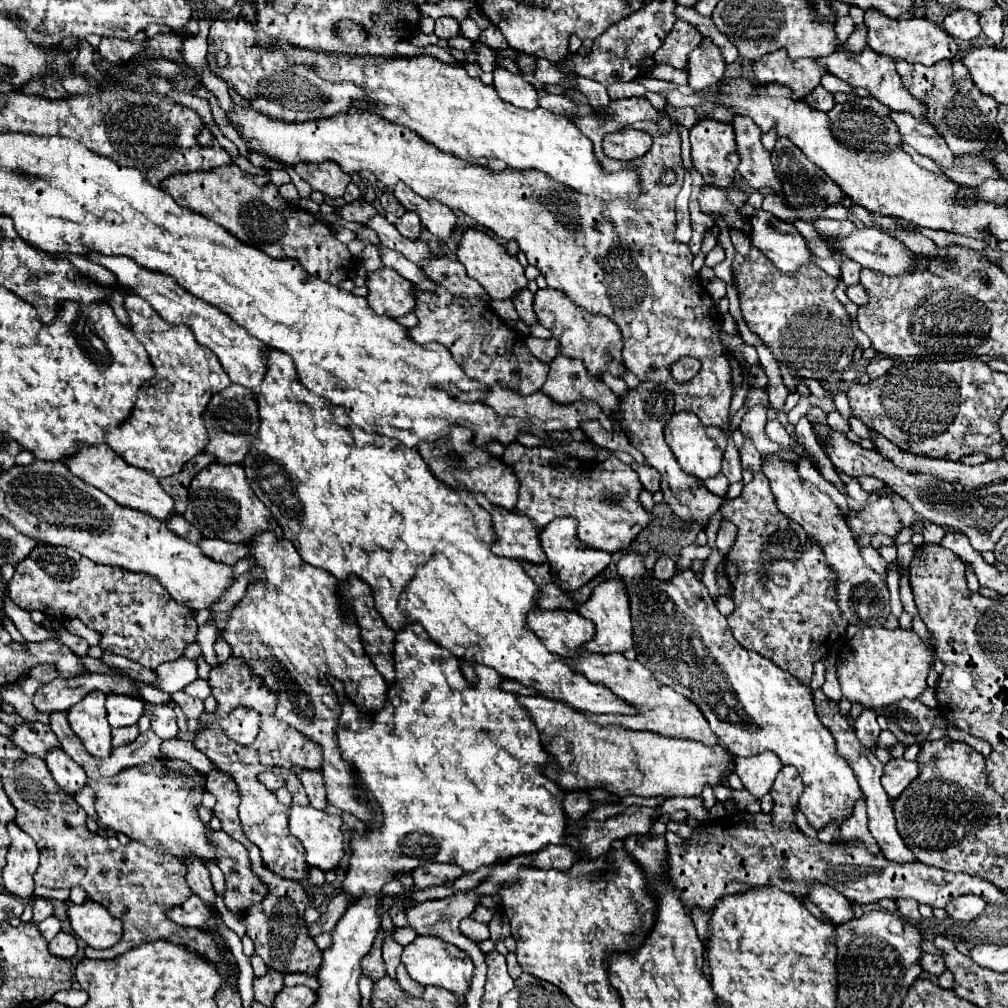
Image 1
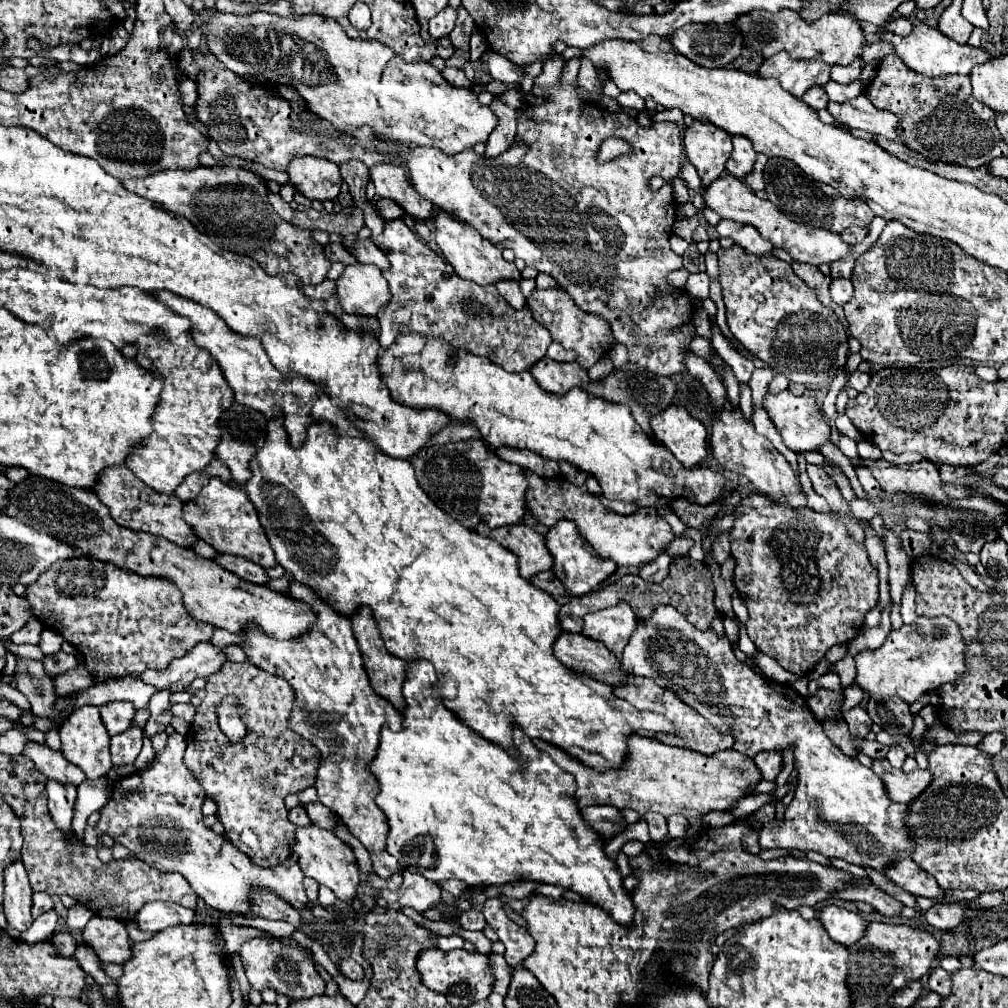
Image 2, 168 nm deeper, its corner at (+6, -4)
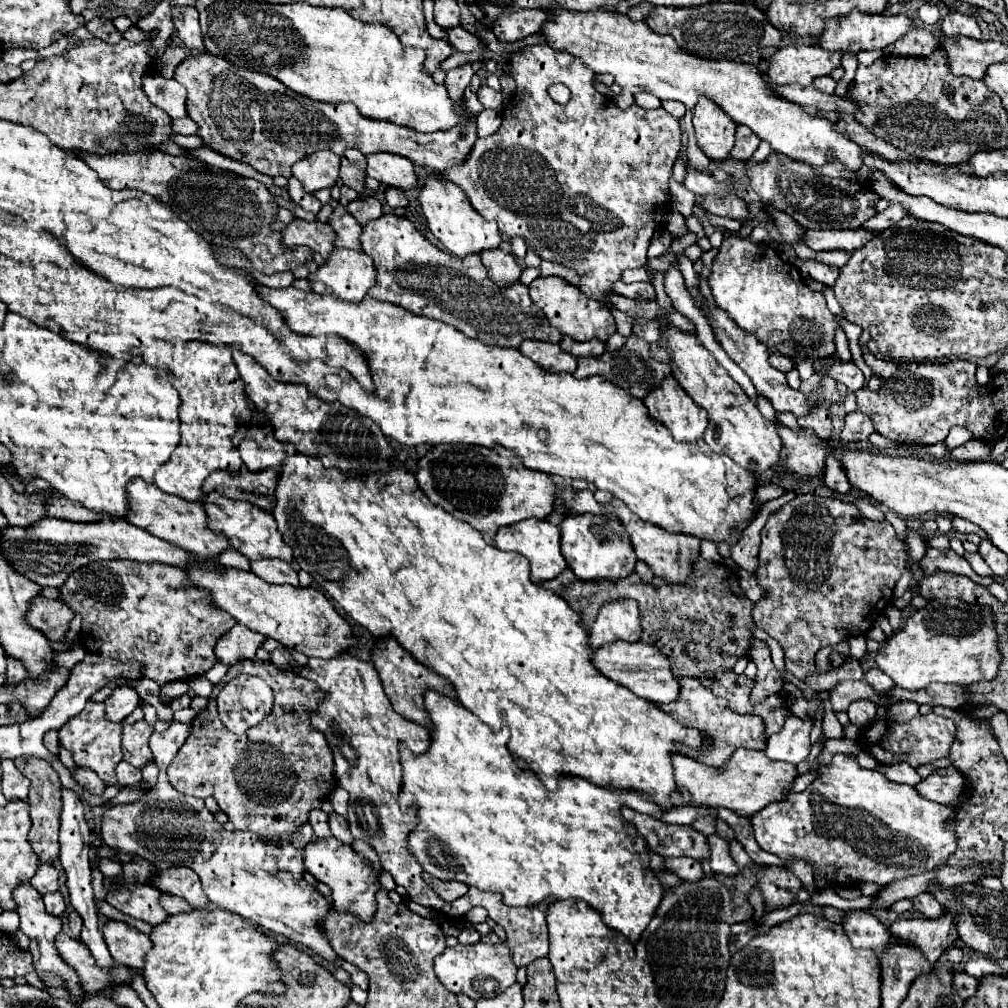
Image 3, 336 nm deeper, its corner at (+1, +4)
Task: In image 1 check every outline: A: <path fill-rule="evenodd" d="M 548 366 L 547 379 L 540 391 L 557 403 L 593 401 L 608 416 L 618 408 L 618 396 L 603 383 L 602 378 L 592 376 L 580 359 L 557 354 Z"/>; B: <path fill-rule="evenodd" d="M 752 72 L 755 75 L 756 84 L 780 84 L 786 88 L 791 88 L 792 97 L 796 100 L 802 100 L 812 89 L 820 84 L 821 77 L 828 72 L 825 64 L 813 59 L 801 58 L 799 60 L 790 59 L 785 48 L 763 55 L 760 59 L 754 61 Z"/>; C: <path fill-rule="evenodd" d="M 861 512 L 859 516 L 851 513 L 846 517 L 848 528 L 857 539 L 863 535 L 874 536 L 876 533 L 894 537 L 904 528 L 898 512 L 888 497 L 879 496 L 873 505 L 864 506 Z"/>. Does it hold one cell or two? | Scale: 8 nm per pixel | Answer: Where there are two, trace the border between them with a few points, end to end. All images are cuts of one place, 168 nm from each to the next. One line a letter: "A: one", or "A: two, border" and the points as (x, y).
A: one
B: one
C: one

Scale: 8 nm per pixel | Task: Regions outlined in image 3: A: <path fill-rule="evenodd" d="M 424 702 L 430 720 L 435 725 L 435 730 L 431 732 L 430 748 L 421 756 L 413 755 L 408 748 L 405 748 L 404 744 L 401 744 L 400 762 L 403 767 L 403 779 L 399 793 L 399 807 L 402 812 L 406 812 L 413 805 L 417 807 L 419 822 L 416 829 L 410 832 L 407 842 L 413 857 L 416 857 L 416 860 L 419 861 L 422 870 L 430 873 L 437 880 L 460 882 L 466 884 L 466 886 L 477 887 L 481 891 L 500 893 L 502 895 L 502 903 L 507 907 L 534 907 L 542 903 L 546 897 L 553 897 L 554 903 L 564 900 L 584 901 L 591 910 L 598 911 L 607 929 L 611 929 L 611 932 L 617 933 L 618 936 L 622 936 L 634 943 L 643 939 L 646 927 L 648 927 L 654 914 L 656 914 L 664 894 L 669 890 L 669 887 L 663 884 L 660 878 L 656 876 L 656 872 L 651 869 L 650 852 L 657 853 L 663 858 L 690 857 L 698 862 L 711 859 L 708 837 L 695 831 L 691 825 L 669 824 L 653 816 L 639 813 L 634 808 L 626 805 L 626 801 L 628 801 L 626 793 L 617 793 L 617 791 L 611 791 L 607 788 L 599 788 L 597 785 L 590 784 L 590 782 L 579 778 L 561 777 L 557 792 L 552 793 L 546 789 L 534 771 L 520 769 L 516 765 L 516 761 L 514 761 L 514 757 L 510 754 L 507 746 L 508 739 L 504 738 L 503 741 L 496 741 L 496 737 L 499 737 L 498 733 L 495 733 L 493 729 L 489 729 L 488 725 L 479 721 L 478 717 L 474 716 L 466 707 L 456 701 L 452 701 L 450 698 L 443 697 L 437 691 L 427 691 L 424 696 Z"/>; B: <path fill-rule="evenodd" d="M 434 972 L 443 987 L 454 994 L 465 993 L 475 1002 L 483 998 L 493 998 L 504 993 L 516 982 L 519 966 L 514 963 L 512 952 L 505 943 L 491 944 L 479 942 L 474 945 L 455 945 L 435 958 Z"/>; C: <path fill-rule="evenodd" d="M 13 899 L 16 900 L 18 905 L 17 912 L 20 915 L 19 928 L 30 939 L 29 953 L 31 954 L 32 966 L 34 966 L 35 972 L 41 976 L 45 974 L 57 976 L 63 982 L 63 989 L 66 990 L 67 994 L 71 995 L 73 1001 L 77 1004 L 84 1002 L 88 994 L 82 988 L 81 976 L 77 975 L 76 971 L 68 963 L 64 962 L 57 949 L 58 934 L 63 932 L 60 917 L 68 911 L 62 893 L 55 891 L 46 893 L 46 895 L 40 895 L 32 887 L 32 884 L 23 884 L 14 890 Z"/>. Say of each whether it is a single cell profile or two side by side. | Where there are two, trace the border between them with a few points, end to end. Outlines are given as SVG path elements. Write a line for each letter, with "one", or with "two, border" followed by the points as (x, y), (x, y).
A: two, border (625, 805), (620, 810), (621, 814), (635, 826), (651, 851)
B: one
C: two, border (43, 895), (42, 902), (45, 909), (59, 918)

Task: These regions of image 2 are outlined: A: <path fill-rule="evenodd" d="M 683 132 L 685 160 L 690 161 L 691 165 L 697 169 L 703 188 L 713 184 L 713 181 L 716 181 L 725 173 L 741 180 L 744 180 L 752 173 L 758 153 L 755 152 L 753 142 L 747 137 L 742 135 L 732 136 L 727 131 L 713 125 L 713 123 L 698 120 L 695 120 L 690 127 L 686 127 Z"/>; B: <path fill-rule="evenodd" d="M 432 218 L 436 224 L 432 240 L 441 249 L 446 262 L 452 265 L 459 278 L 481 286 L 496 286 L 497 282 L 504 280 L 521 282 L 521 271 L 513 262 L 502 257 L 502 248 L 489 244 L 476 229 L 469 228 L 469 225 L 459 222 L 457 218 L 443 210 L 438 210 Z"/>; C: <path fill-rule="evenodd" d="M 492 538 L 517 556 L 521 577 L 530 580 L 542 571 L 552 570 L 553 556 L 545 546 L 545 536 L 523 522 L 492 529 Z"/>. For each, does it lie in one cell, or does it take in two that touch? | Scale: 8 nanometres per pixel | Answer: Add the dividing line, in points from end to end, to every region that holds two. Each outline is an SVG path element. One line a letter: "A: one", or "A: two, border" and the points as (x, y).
A: two, border (732, 136), (732, 149), (725, 163), (726, 172)
B: one
C: one

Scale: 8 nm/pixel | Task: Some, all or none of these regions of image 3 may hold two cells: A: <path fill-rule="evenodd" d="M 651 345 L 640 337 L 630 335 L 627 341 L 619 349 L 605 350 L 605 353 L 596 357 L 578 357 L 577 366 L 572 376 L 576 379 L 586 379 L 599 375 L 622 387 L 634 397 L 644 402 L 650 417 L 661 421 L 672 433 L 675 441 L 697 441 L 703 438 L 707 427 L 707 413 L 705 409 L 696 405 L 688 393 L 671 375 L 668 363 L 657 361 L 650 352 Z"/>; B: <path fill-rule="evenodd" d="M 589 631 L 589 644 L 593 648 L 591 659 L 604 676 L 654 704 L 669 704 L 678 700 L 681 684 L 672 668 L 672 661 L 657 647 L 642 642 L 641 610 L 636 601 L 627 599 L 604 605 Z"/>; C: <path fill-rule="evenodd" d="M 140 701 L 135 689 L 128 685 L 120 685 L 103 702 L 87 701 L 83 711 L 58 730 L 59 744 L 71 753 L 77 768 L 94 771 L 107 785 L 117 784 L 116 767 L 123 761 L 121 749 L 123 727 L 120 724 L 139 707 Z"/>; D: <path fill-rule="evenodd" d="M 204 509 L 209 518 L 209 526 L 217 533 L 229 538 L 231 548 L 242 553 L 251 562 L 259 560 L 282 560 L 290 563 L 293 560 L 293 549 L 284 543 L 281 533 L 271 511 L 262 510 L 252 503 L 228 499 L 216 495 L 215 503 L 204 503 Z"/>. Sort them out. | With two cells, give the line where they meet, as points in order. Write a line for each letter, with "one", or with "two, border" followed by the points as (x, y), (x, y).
A: two, border (670, 374), (668, 373), (657, 386), (649, 390), (640, 399)
B: two, border (641, 641), (616, 640), (613, 643), (604, 644), (593, 649)
C: two, border (104, 702), (105, 716), (112, 721), (120, 723)
D: one

